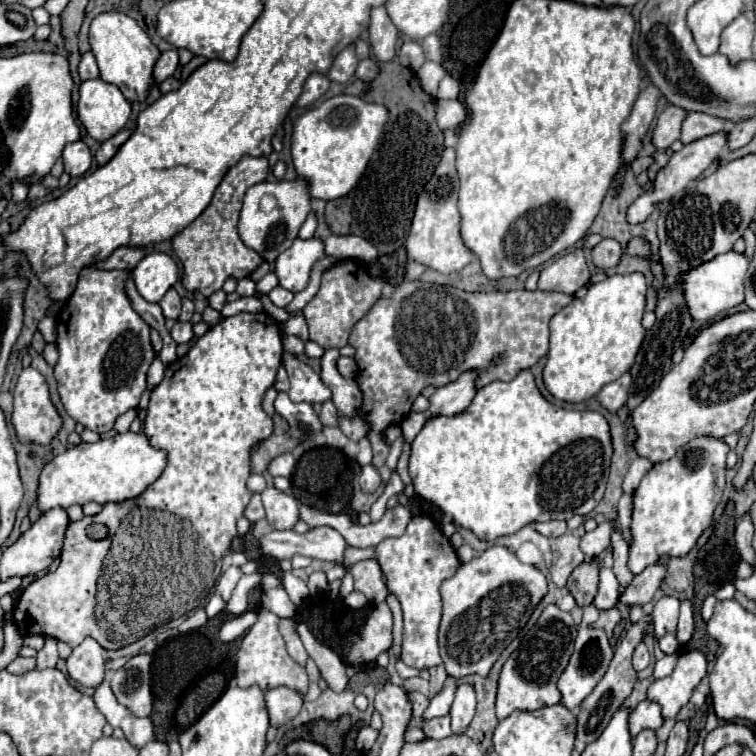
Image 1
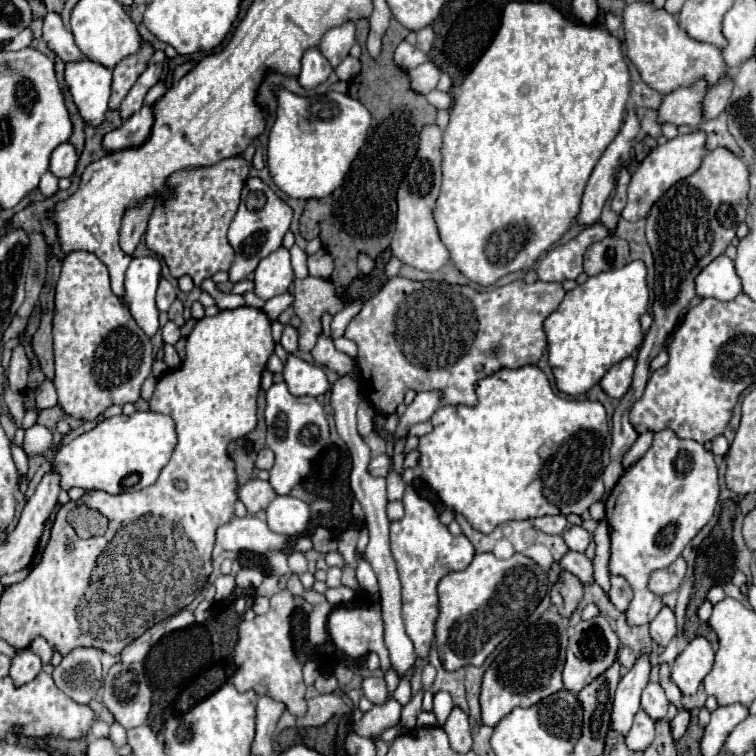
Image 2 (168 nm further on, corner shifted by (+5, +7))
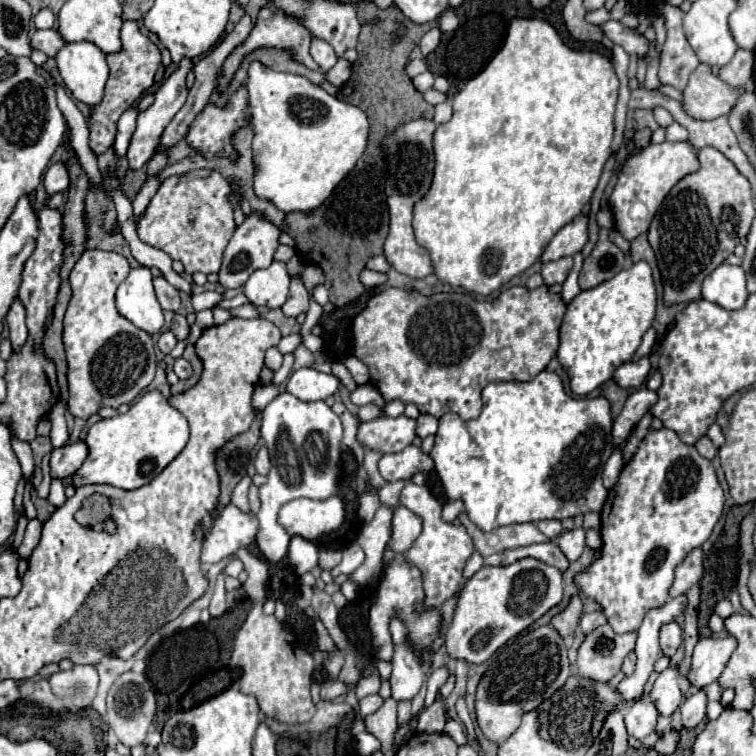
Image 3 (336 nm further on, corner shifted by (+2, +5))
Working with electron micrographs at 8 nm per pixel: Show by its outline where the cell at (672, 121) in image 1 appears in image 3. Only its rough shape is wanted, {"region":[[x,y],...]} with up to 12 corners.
{"region":[[708,64],[682,90],[684,112],[714,120],[732,110],[744,88],[724,86]]}

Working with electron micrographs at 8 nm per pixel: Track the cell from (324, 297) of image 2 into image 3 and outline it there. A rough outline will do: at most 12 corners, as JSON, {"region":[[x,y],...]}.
{"region":[[292,278],[290,296],[282,310],[286,316],[308,312],[310,294]]}

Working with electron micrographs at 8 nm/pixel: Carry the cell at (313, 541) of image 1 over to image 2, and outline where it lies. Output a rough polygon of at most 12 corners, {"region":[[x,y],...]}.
{"region":[[255,516],[231,518],[217,530],[223,550],[283,550],[285,536]]}

